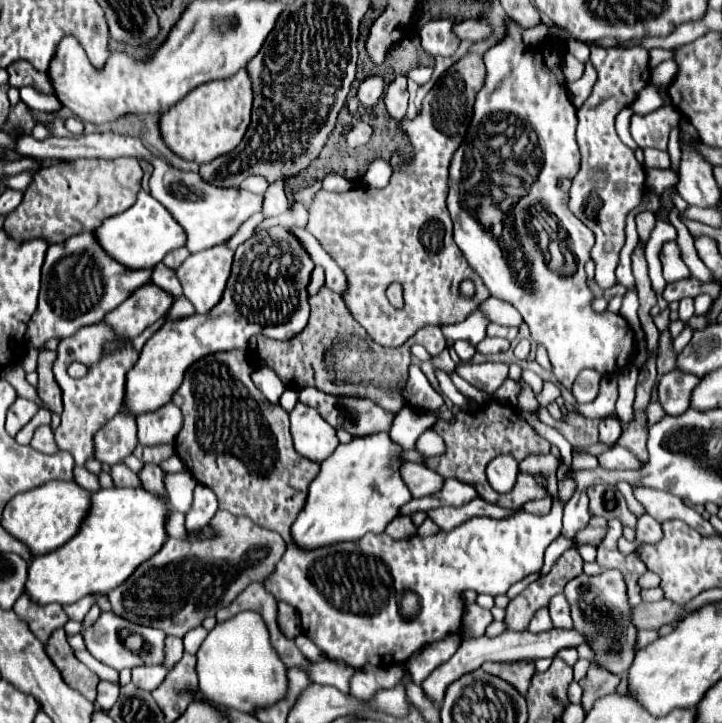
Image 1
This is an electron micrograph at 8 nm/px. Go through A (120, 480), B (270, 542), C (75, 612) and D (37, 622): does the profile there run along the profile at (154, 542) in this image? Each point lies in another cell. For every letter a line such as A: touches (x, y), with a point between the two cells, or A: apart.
A: touches (128, 487)
B: touches (138, 565)
C: touches (81, 598)
D: touches (38, 603)

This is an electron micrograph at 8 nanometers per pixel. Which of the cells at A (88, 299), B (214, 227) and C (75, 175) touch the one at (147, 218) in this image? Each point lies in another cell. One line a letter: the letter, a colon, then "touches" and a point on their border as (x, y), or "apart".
A: touches (115, 259)
B: touches (171, 216)
C: touches (121, 212)

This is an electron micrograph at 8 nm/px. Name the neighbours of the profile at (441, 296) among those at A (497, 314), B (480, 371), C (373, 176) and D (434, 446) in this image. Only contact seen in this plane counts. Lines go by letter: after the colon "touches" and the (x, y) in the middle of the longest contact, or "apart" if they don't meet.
A: touches (482, 301)
B: apart
C: touches (380, 187)
D: apart

